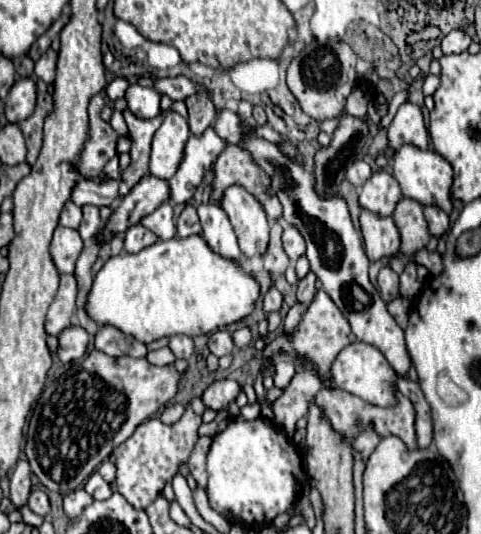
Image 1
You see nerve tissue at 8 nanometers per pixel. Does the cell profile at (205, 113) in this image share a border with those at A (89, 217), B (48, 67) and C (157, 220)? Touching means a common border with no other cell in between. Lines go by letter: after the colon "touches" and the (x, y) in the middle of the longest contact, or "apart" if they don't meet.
A: apart
B: apart
C: apart

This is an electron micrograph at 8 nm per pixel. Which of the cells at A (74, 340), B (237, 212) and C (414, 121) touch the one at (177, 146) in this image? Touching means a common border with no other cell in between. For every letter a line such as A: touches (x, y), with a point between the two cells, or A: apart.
A: apart
B: apart
C: apart

